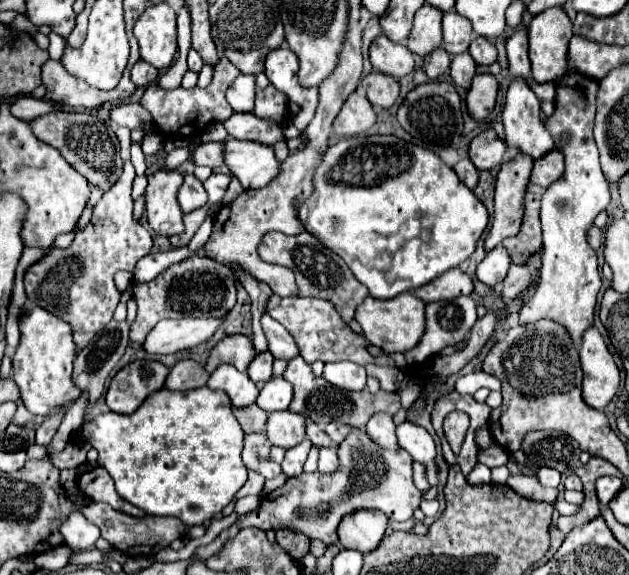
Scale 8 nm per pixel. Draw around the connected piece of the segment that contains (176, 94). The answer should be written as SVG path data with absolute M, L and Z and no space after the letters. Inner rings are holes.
M219 55L219 61L215 63L213 81L205 89L201 89L201 87L193 87L193 89L177 87L177 89L165 91L165 89L161 89L159 85L153 83L145 89L145 93L141 97L141 105L151 113L153 123L159 129L161 135L165 135L169 139L175 139L175 137L191 139L191 137L199 135L211 121L221 121L223 123L223 121L229 119L233 109L225 99L225 91L237 79L237 75L239 75L239 71L231 65L231 61L225 55Z

